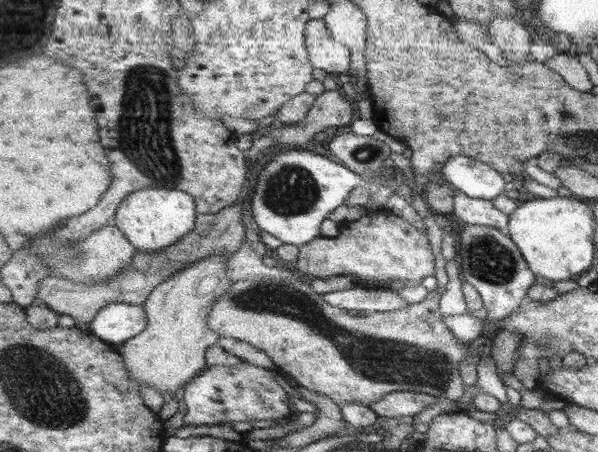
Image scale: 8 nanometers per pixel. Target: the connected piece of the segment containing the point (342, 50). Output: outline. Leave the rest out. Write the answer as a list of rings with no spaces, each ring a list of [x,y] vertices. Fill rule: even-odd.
[[[323,18],[311,20],[306,26],[306,47],[314,68],[326,70],[335,77],[351,73],[350,48],[332,37]]]

